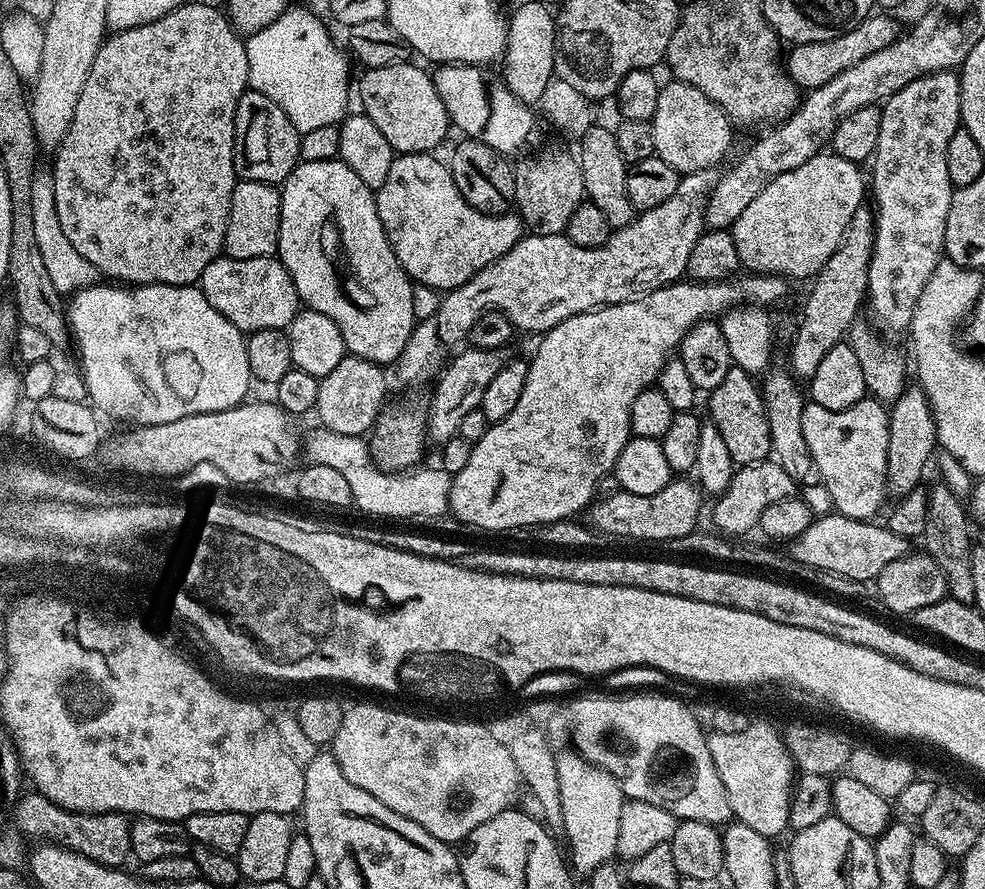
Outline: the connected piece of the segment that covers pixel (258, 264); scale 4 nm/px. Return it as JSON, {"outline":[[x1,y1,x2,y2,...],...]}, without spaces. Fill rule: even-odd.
{"outline":[[223,254,216,257,202,270,198,287,206,302,214,306,236,329,245,334,271,328,287,329,302,301,286,266,276,256,266,258,242,258,235,260]]}

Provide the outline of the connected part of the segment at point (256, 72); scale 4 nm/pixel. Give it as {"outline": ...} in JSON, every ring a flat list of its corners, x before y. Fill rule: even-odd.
{"outline":[[289,7,270,26,251,33,246,43,251,91,266,94,298,131,303,134,321,126,339,125,344,119,349,111,348,60,314,13]]}

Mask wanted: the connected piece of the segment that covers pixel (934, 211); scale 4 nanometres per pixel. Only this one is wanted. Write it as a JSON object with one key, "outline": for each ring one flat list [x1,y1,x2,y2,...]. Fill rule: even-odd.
{"outline":[[955,71,932,72,910,82,905,88,894,93,889,100,883,101,880,117,882,126,878,130,878,146,870,164,870,196,871,199,872,196,876,199,876,233,870,258,866,308,867,311,872,311,871,323,884,333,909,327,923,287,930,281,930,276,934,274,935,267,942,259,946,218,950,214,950,202,954,191,950,173,946,171,946,146,962,126,959,75]]}

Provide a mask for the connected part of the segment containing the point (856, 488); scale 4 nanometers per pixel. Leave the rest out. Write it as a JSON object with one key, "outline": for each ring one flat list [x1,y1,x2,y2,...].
{"outline":[[865,398,846,410,826,410,826,406,805,403,802,435,810,446,814,472,832,496,837,513,855,520,872,520,884,504,888,490,889,409,875,398]]}

